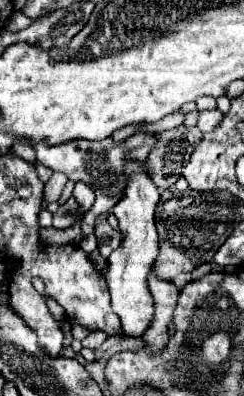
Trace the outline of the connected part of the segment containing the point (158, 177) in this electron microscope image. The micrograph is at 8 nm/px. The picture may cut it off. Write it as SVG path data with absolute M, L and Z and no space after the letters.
M178 128L166 130L158 134L158 138L160 142L156 150L152 150L152 154L148 156L146 168L154 184L160 190L166 190L180 178L180 172L188 164L188 158L194 148Z

